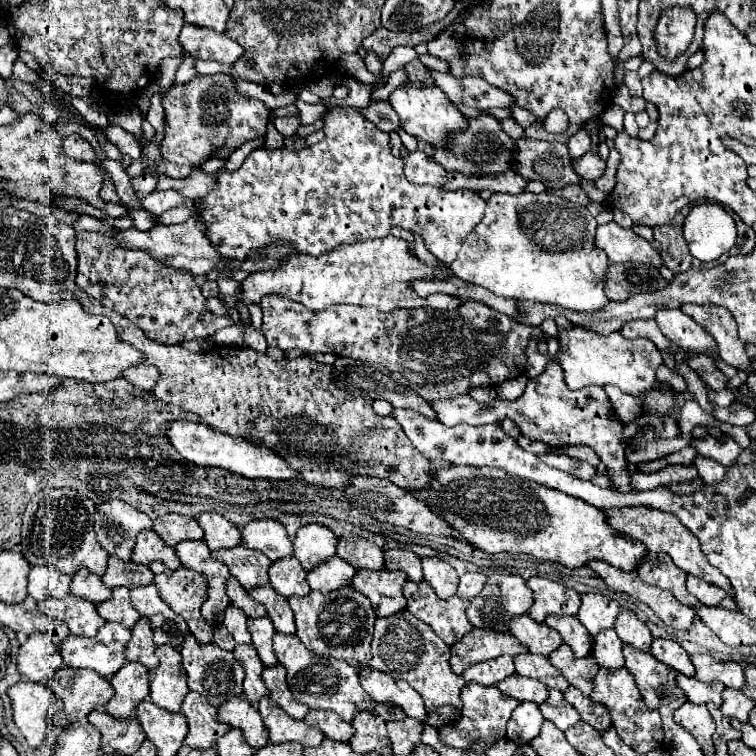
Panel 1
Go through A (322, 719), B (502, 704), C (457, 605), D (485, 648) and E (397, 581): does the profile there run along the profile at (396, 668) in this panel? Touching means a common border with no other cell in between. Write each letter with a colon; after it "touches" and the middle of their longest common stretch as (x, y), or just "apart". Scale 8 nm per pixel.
A: apart
B: touches (459, 696)
C: touches (429, 626)
D: touches (449, 663)
E: touches (390, 614)

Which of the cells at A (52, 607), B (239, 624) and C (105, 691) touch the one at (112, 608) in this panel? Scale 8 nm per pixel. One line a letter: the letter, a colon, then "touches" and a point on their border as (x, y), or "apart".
A: touches (100, 614)
B: apart
C: apart

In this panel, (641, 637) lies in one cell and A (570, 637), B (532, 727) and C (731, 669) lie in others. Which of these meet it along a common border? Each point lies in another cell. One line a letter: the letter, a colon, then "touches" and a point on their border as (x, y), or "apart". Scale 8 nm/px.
A: apart
B: apart
C: apart

